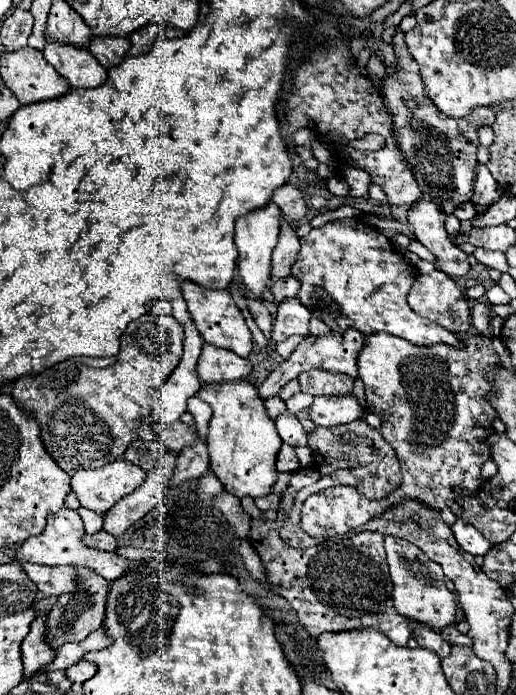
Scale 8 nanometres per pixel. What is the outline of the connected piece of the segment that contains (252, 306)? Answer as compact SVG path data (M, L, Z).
M247 300L247 306L249 306L249 312L255 320L255 324L261 328L261 332L265 334L267 340L271 340L271 330L273 330L273 316L271 312L267 310L265 302L261 300Z

